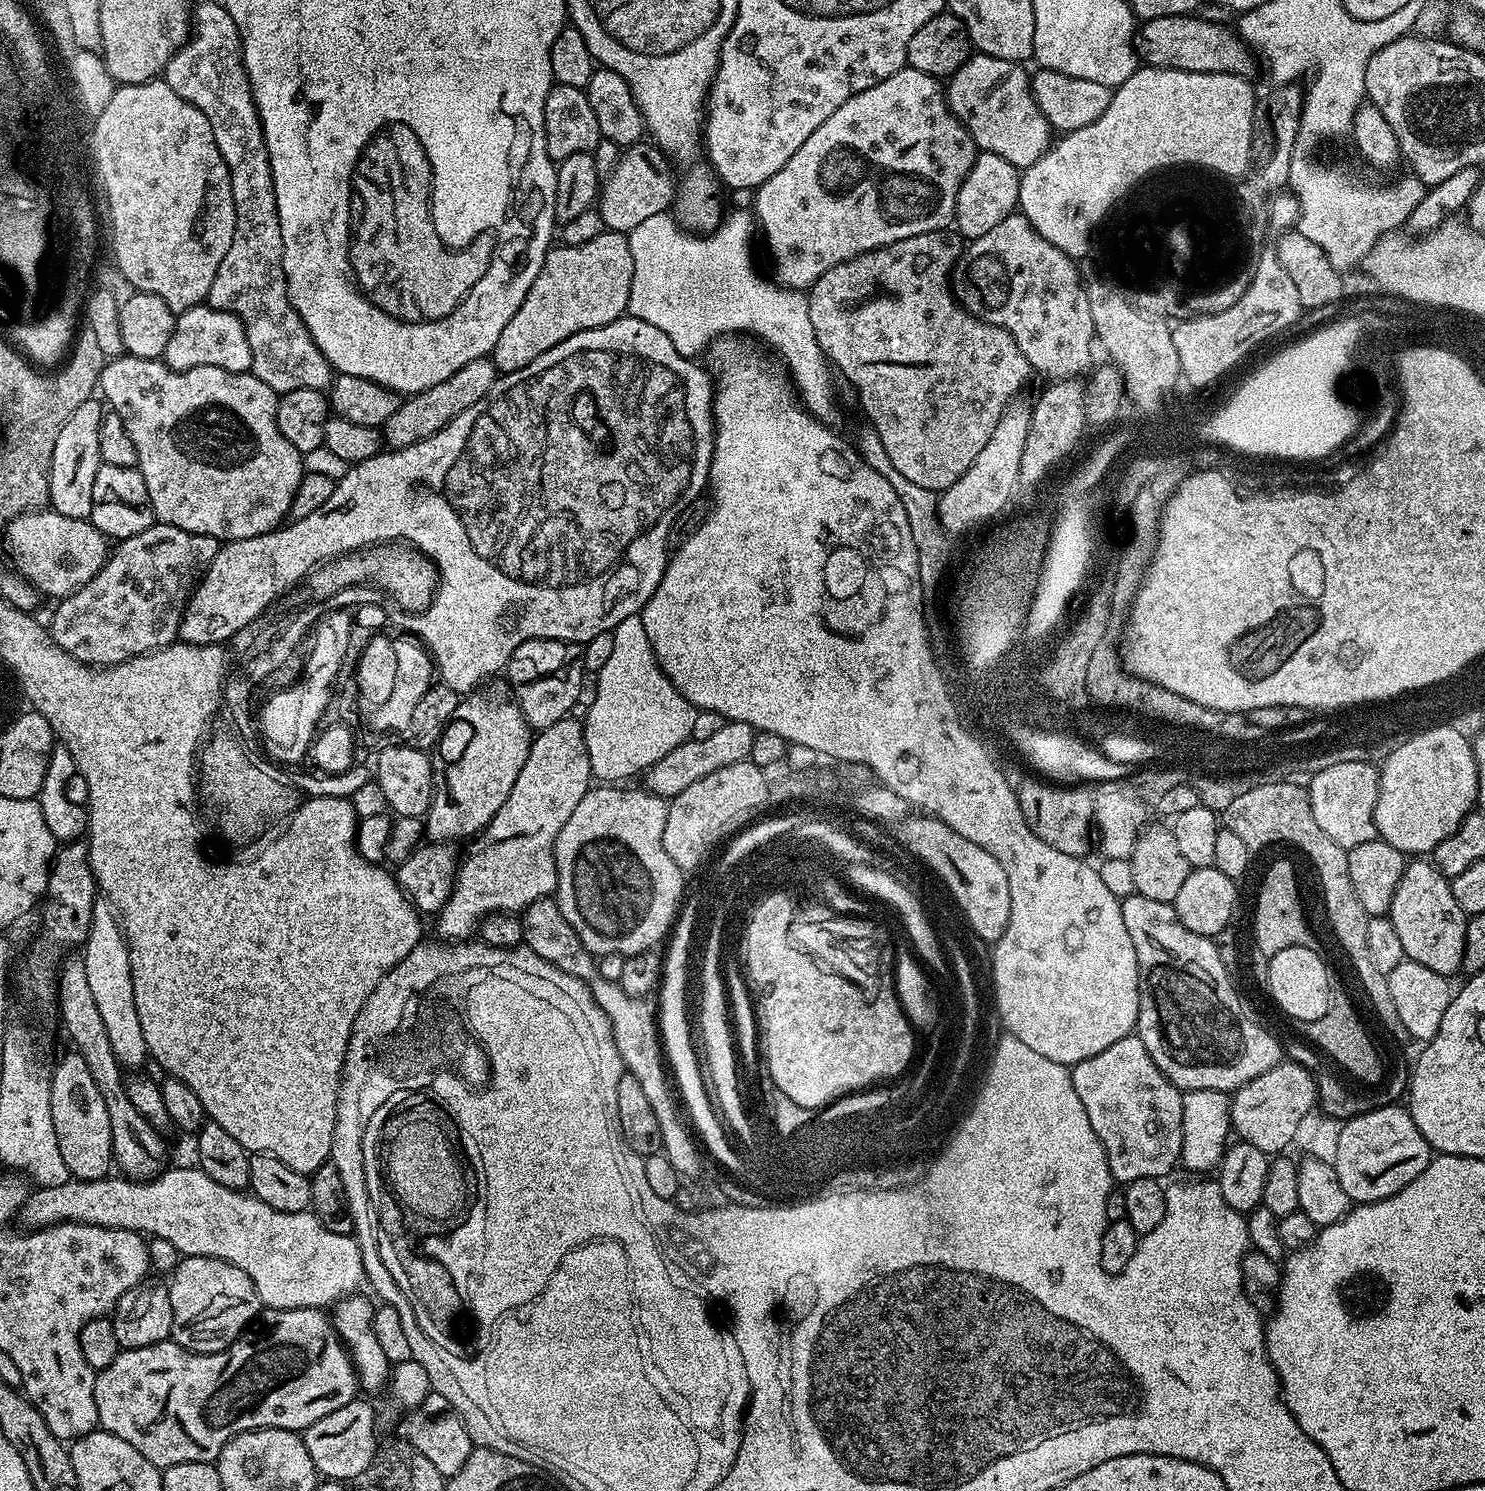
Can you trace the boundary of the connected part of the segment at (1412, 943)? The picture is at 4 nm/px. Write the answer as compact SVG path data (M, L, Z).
M1416 858L1413 860L1416 860L1413 864L1412 861L1405 863L1404 873L1398 882L1398 890L1392 899L1390 918L1394 922L1394 931L1398 933L1398 939L1402 942L1402 950L1407 959L1422 962L1422 966L1427 966L1429 970L1434 970L1443 976L1455 977L1455 972L1459 973L1464 966L1468 917L1464 915L1462 906L1458 906L1458 902L1454 902L1449 877L1443 876L1431 859Z

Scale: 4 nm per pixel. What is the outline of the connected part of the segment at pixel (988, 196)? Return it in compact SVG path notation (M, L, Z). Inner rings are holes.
M980 152L974 166L966 174L956 199L954 228L965 241L971 242L982 238L982 234L990 234L1002 218L1013 215L1020 202L1021 169L1010 166L1006 158L998 158L998 154Z

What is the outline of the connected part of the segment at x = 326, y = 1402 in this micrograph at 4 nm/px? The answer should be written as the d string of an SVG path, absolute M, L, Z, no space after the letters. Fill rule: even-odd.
M269 1308L261 1311L255 1323L244 1331L229 1348L224 1348L221 1352L191 1352L175 1344L171 1338L150 1346L126 1348L117 1354L114 1362L110 1362L110 1366L106 1366L96 1373L96 1381L94 1382L94 1402L98 1402L99 1427L103 1431L130 1442L130 1446L134 1446L134 1450L138 1450L138 1454L142 1454L142 1458L146 1458L155 1468L161 1470L170 1466L178 1466L178 1462L213 1463L220 1457L222 1446L226 1446L226 1442L230 1442L230 1438L250 1430L277 1428L278 1430L303 1433L305 1428L318 1422L318 1418L322 1418L326 1414L334 1414L334 1410L346 1406L346 1402L357 1399L357 1396L358 1381L356 1368L352 1365L352 1358L348 1354L348 1349L340 1333L332 1325L331 1319L319 1308Z

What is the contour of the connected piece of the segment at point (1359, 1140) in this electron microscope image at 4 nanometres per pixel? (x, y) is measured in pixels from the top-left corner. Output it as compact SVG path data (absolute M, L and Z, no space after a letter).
M1395 1103L1377 1106L1366 1114L1343 1121L1343 1126L1334 1167L1338 1182L1342 1182L1342 1190L1346 1190L1353 1205L1382 1202L1398 1194L1398 1190L1410 1186L1432 1161L1434 1150L1422 1138L1422 1130L1414 1126L1407 1107Z

